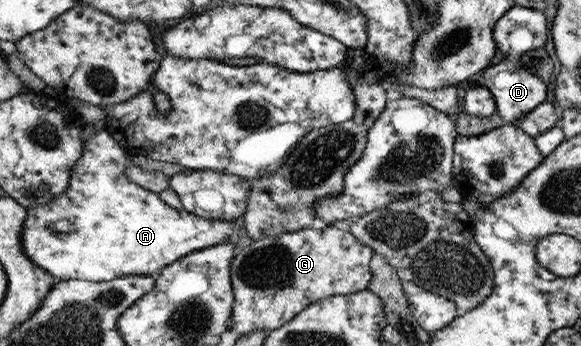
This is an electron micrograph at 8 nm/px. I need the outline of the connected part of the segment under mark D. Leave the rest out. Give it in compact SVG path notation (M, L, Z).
M508 58L483 71L483 85L494 93L497 101L497 113L505 119L505 123L515 123L527 117L529 113L542 106L547 99L547 85L534 72L525 71L519 61Z

